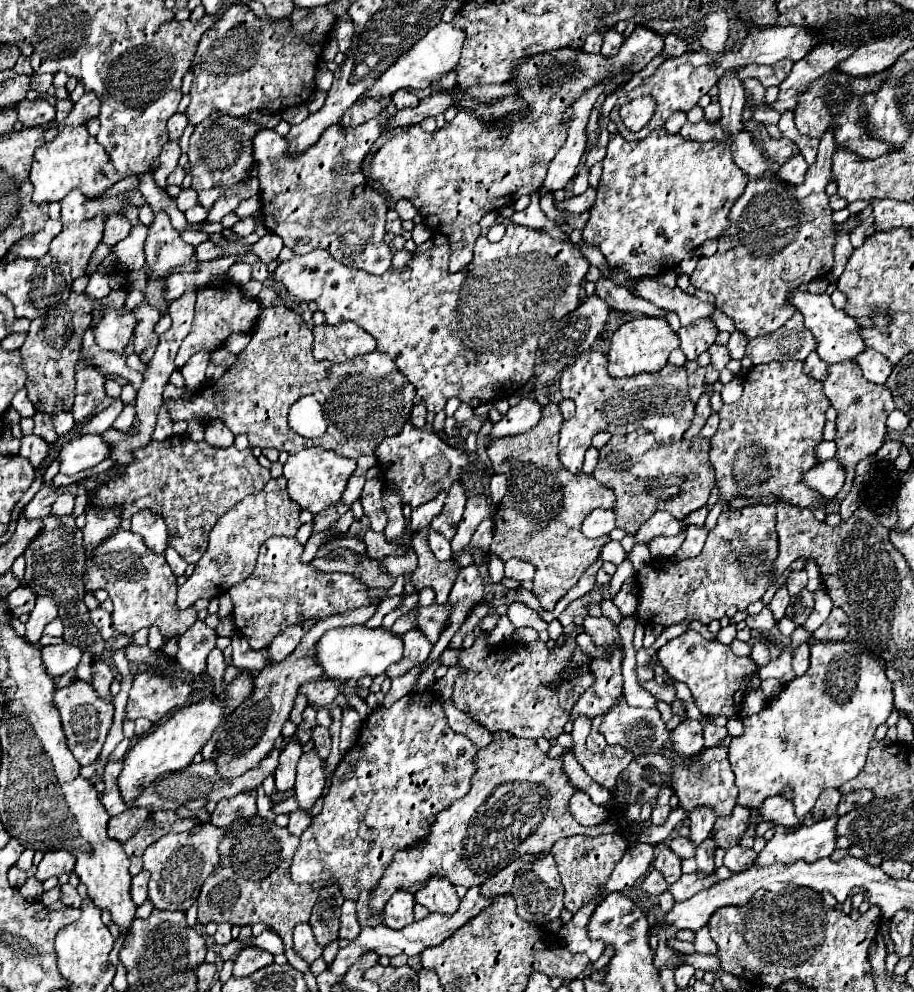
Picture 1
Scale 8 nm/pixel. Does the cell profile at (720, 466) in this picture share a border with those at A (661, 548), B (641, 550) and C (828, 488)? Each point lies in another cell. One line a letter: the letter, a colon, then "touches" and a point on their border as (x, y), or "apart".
A: apart
B: apart
C: touches (810, 486)

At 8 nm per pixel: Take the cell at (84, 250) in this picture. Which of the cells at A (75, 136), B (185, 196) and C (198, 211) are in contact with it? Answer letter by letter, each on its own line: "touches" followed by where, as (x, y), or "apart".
A: touches (82, 193)
B: apart
C: apart

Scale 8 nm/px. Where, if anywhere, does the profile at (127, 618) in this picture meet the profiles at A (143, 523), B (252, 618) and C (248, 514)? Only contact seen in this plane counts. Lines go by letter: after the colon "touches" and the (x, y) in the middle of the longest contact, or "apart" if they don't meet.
A: touches (144, 542)
B: apart
C: touches (177, 600)

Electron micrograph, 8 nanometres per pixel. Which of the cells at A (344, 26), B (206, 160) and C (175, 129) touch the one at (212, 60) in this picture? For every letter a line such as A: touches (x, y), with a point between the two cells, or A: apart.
A: touches (332, 26)
B: touches (220, 113)
C: touches (187, 117)

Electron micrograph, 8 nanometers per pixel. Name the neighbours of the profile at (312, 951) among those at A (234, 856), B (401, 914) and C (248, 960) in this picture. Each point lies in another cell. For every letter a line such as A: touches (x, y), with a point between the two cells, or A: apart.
A: touches (293, 931)
B: apart
C: apart

